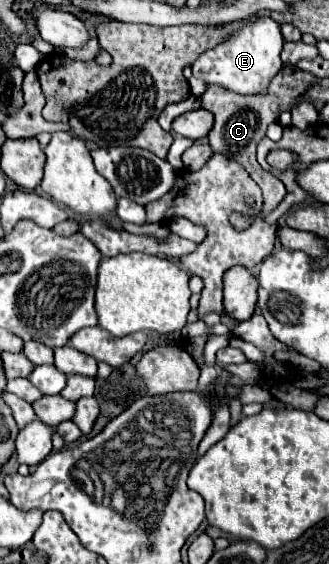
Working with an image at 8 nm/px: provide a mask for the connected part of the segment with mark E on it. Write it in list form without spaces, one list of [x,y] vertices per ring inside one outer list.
[[[273,19],[255,21],[241,31],[237,31],[229,41],[219,43],[215,49],[205,51],[199,59],[191,65],[193,77],[203,79],[207,85],[221,85],[231,89],[239,95],[263,95],[269,89],[271,79],[281,71],[281,49],[283,49],[283,35],[279,25]]]

